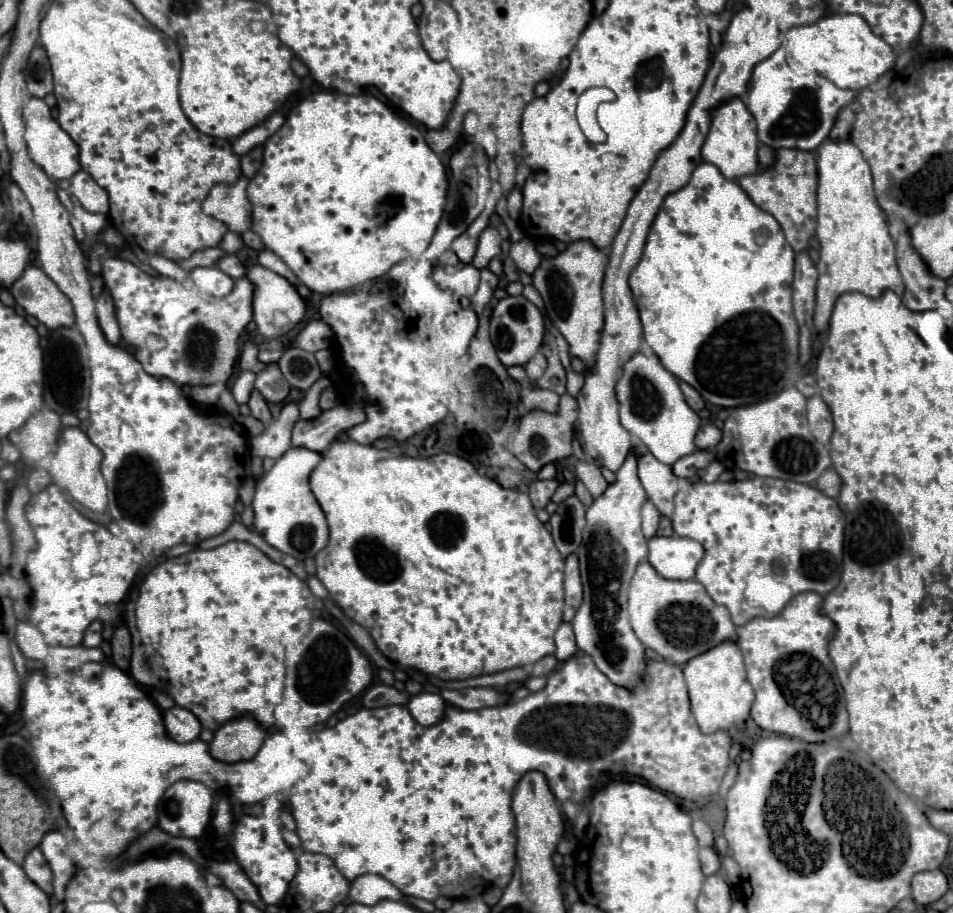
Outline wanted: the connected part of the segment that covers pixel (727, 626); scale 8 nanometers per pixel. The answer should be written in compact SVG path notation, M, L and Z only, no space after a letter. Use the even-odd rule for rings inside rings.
M647 561L637 565L637 571L629 585L627 609L631 627L639 641L661 655L665 661L671 661L675 665L685 665L695 655L709 651L725 639L735 641L737 637L729 611L717 605L709 595L705 597L705 587L699 581L665 579Z

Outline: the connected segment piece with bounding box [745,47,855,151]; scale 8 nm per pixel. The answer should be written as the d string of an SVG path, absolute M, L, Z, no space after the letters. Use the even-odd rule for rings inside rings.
M779 47L771 57L755 65L745 103L749 113L755 117L761 143L769 145L771 149L791 147L801 151L815 151L829 137L841 107L849 105L853 97L853 91L839 89L819 73L809 71L805 75L797 75L791 71L785 61L783 47Z

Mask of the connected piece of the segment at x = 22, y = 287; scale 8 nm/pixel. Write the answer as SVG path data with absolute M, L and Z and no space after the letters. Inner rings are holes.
M27 267L23 277L11 285L11 293L17 305L41 321L47 329L75 325L71 301L39 267Z

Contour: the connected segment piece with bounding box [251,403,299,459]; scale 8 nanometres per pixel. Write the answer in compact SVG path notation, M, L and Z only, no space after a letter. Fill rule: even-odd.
M289 403L281 409L279 417L257 437L251 439L251 453L257 457L279 459L291 447L291 429L299 419L297 403Z

